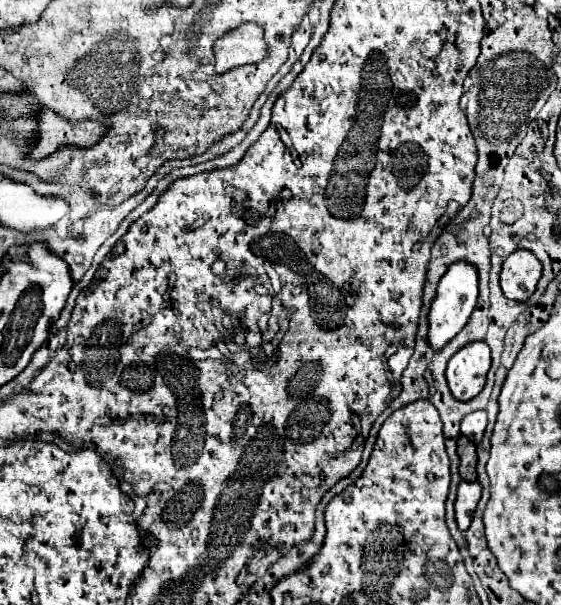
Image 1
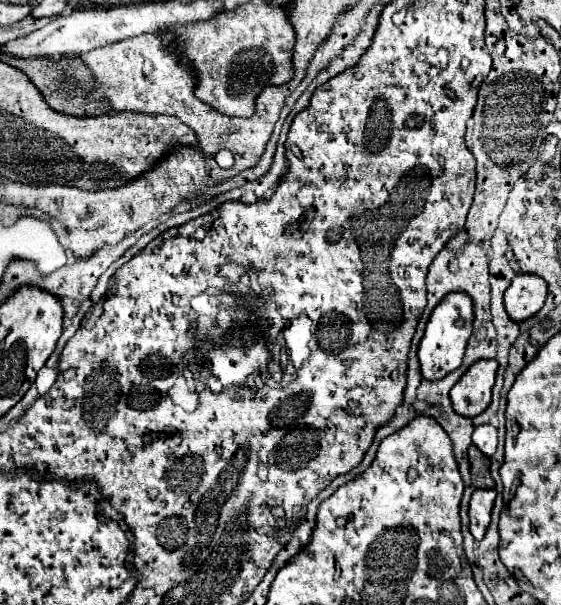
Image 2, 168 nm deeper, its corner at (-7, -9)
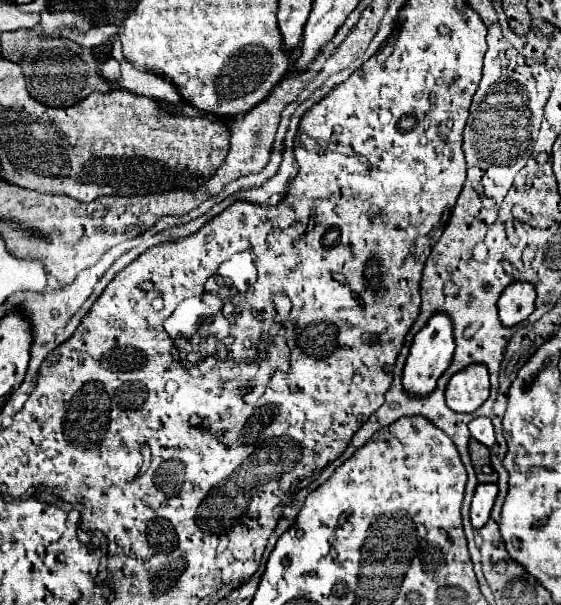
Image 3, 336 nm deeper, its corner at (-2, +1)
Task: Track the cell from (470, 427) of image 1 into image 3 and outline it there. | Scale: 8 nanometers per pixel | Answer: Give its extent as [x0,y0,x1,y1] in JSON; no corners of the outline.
[469,418,495,448]

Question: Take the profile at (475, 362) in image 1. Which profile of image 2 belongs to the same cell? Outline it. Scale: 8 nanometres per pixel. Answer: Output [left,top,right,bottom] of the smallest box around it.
[450,360,496,418]

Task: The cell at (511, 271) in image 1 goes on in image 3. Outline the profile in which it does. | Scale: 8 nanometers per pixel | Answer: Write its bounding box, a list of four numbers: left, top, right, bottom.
[497,282,535,326]

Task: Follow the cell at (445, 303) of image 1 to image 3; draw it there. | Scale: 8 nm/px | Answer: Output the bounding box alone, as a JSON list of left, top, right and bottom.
[403,310,455,396]

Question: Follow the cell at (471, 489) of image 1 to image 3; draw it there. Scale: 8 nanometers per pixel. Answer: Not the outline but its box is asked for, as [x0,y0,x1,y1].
[471,484,497,530]

